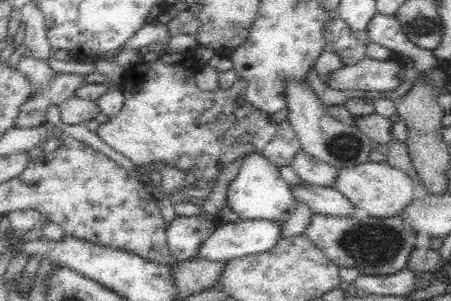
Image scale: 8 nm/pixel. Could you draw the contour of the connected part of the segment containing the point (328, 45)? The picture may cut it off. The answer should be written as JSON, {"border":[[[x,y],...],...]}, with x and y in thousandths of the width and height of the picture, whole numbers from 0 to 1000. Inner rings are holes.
{"border":[[[738,53],[716,80],[721,159],[761,203],[763,216],[785,216],[809,189],[809,140],[818,123],[809,100],[783,100],[754,53]]]}

